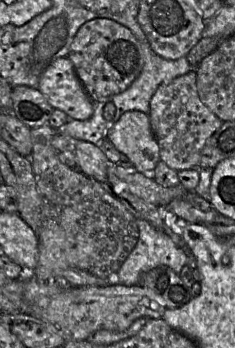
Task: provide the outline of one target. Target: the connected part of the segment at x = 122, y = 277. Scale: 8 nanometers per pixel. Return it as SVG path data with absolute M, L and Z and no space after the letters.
M137 219L139 238L136 246L116 274L108 277L109 284L119 283L127 286L139 283L143 273L165 265L177 274L188 264L189 253L176 245L163 231L157 230L150 222Z

